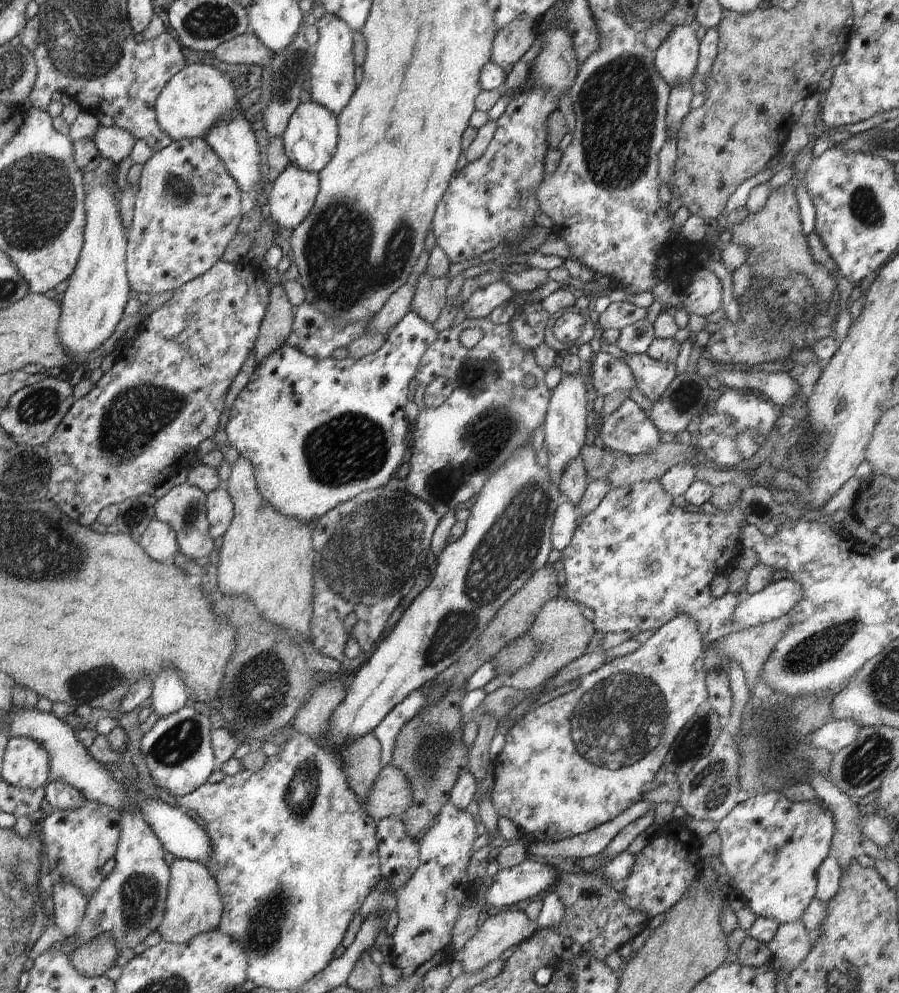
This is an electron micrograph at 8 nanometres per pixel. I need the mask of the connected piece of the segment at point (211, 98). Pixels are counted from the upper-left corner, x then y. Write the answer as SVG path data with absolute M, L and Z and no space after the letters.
M210 64L186 65L168 81L158 95L155 102L157 123L171 141L202 139L224 115L240 109L234 89L233 82Z

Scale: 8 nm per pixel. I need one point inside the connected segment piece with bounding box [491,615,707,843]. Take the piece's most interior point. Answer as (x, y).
(572, 764)

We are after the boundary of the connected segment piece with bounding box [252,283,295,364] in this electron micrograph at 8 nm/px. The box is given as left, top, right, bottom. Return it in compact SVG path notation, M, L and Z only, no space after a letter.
M283 283L269 288L266 312L252 350L257 364L285 344L292 330L294 315L295 309L286 295Z

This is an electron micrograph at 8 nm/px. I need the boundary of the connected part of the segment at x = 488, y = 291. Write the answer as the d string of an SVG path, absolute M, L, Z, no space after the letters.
M503 280L475 289L462 305L465 318L486 319L494 308L510 300L514 293L511 284Z

